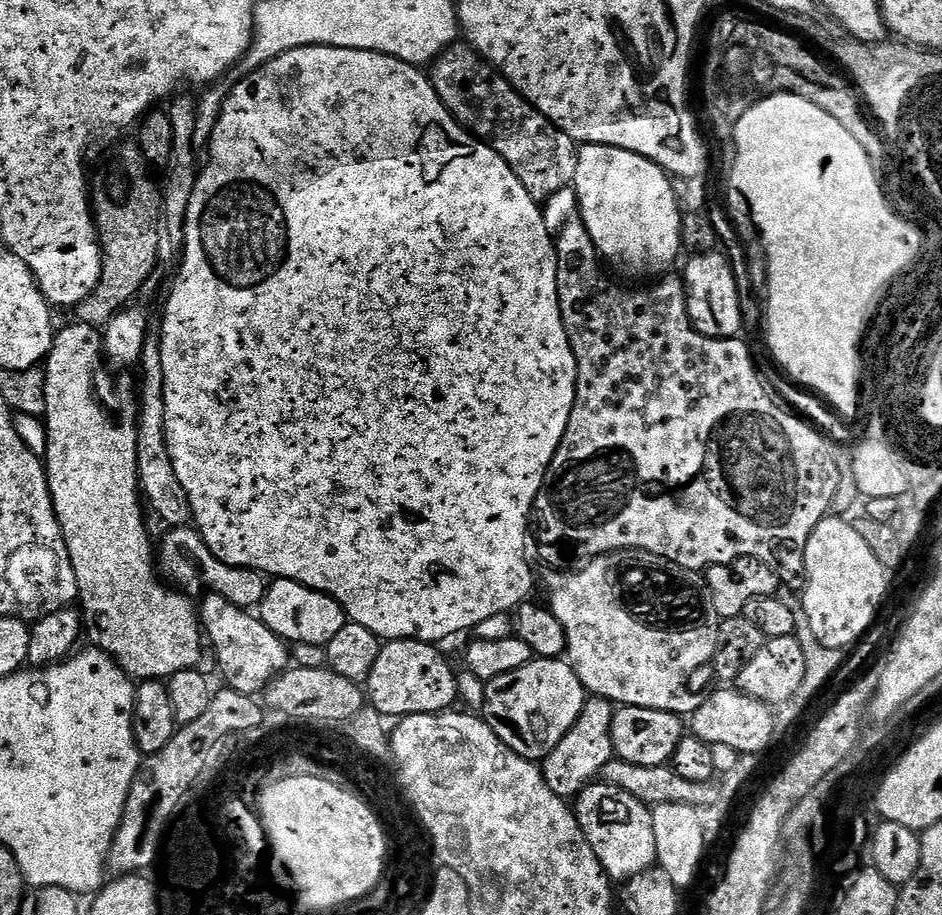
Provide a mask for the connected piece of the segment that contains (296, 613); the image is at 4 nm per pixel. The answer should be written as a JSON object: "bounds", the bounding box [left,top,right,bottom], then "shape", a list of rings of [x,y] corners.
{"bounds":[258,579,346,646],"shape":[[[273,579],[265,587],[264,597],[258,605],[258,619],[271,630],[274,635],[289,645],[316,644],[327,646],[330,638],[342,630],[346,622],[344,607],[332,596],[313,588],[302,586],[293,580]]]}

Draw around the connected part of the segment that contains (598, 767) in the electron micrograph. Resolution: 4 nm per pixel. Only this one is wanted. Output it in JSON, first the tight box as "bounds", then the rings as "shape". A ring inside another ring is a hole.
{"bounds":[542,696,614,797],"shape":[[[602,696],[585,699],[584,708],[572,729],[564,735],[562,742],[542,761],[544,784],[555,796],[575,797],[603,773],[604,767],[614,759],[610,743],[610,725],[614,711],[613,701]]]}

